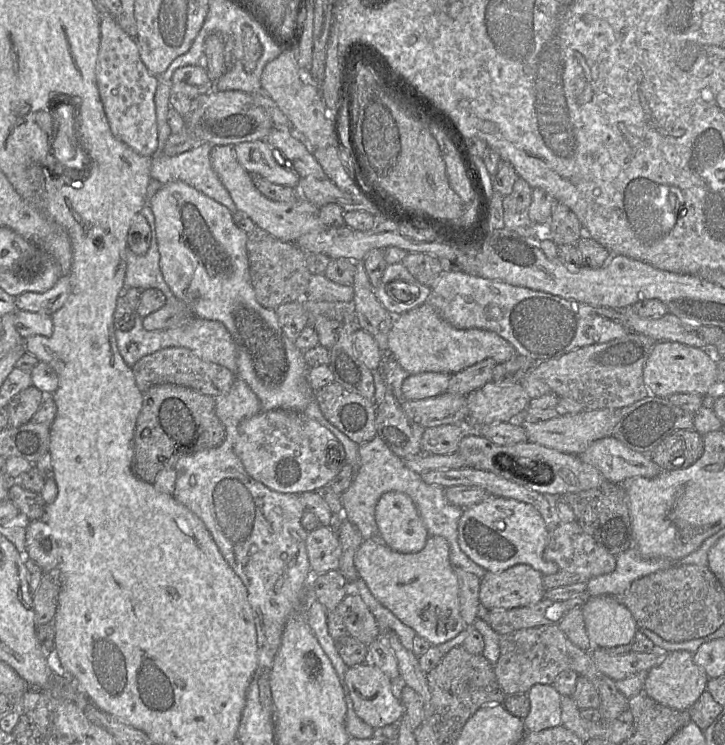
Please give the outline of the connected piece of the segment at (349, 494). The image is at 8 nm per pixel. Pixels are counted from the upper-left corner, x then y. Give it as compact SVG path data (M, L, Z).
M376 434L372 440L360 445L359 468L350 486L341 494L343 516L358 528L363 540L380 539L375 520L375 507L379 498L389 491L407 494L414 502L429 536L442 536L448 541L452 566L471 572L480 579L485 575L486 570L473 562L462 551L458 542L458 523L464 508L453 505L447 500L445 487L425 483L420 474L408 468Z

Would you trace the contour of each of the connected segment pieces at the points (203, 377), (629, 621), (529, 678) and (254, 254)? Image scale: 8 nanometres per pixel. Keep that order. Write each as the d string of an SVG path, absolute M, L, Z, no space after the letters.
M184 347L164 348L146 355L132 367L132 372L142 393L154 385L168 383L185 386L213 398L226 394L237 379L237 375L231 370L206 361Z
M611 595L591 596L582 606L585 626L593 647L631 644L638 625L630 610Z
M557 624L521 629L499 636L499 658L493 666L498 684L506 696L526 694L535 684L552 685L555 678L565 670L586 677L598 691L601 721L610 722L628 710L628 699L616 688L615 681L600 672L590 651L574 645Z
M255 227L248 235L247 254L256 300L265 308L276 309L282 330L295 342L300 332L309 324L309 317L302 302L312 276L306 266L306 253L295 244L281 241Z

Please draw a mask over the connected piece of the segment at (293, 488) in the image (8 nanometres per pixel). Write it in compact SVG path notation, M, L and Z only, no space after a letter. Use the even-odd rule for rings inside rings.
M284 409L260 411L243 420L234 452L252 478L282 493L317 491L347 463L342 443L330 430L303 413Z

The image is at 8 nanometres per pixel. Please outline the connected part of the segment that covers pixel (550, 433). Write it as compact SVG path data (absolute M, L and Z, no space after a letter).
M598 409L583 411L577 414L565 414L558 418L537 423L525 422L522 424L528 441L556 450L561 453L579 456L594 441L611 436L617 423L617 412L612 409Z

